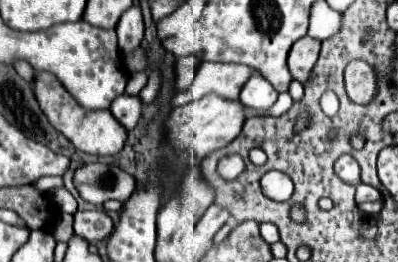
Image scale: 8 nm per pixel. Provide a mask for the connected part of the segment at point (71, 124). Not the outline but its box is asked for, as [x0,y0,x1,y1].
[34,73,126,155]

